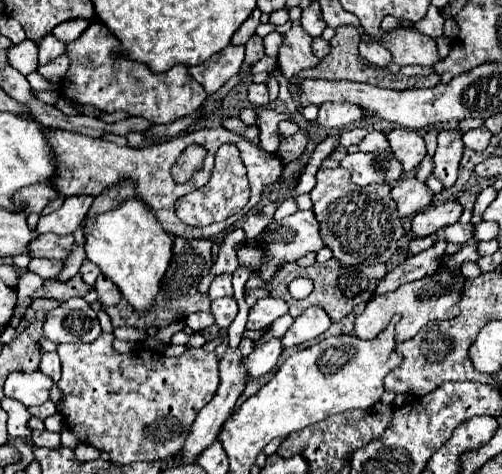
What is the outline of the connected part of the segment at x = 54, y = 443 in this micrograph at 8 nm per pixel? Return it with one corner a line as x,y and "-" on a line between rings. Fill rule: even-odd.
41,430
41,432
33,432
33,444
35,446
45,446
45,448
57,448
61,444
59,440
59,432
49,432
49,430

